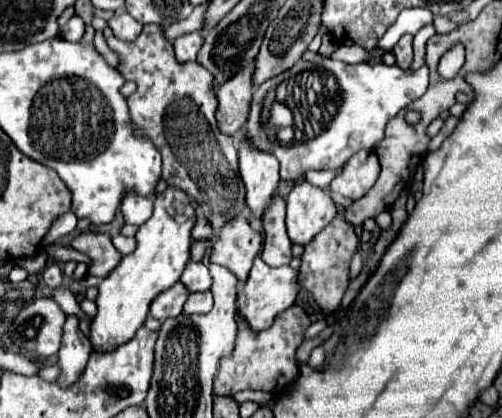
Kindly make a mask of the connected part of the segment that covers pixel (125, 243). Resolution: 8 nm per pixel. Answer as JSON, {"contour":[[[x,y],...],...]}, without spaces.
{"contour":[[[123,234],[113,238],[113,246],[121,252],[121,254],[131,254],[135,250],[135,238],[127,238]]]}

